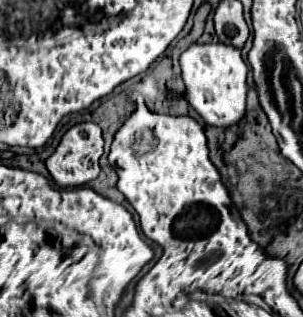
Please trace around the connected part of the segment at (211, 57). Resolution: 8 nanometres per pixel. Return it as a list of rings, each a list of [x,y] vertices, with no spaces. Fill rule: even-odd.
[[[192,44],[180,56],[181,76],[190,106],[210,126],[230,128],[246,114],[246,74],[248,66],[234,46],[226,44]]]

